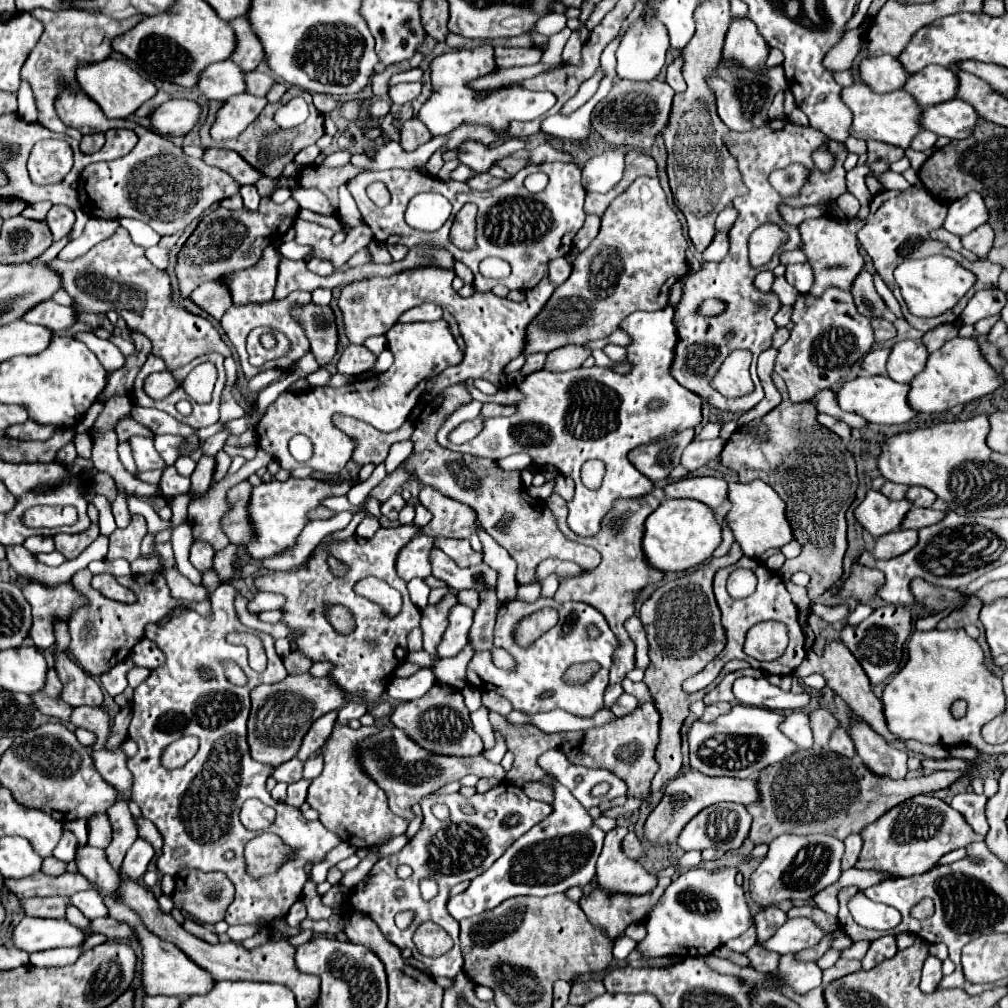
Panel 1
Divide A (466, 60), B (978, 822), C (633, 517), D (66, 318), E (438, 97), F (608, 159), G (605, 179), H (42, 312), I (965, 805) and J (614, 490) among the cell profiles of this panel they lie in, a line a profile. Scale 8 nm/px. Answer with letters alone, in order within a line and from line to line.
A E
B I
C
D H
F G
J

